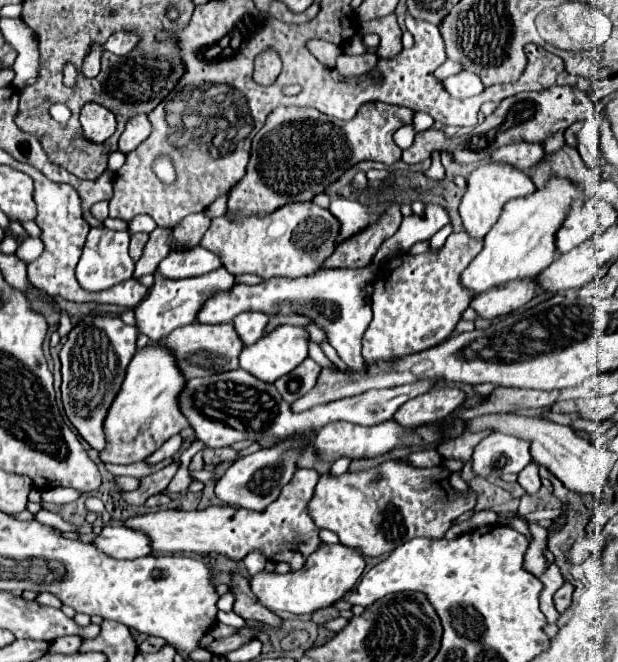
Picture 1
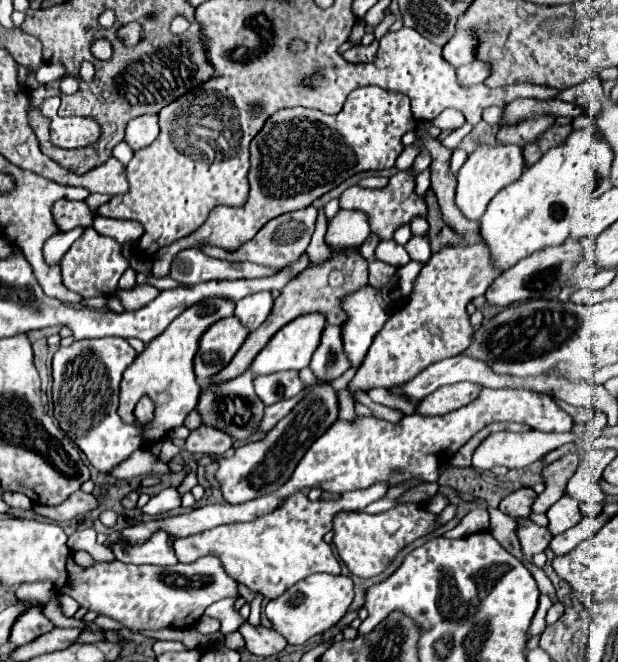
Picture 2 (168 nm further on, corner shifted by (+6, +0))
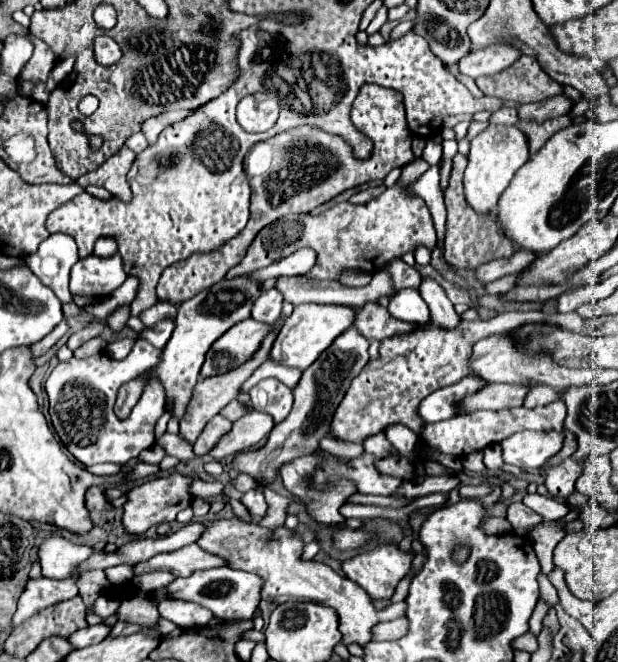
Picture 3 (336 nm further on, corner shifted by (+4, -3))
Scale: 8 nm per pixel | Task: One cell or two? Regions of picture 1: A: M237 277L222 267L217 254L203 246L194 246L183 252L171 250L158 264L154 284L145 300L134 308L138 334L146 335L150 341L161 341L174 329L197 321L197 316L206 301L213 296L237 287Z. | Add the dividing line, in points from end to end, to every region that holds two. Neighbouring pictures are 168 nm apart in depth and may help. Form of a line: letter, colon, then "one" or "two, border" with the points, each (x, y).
A: two, border (221, 267), (191, 278), (173, 279), (156, 272)

